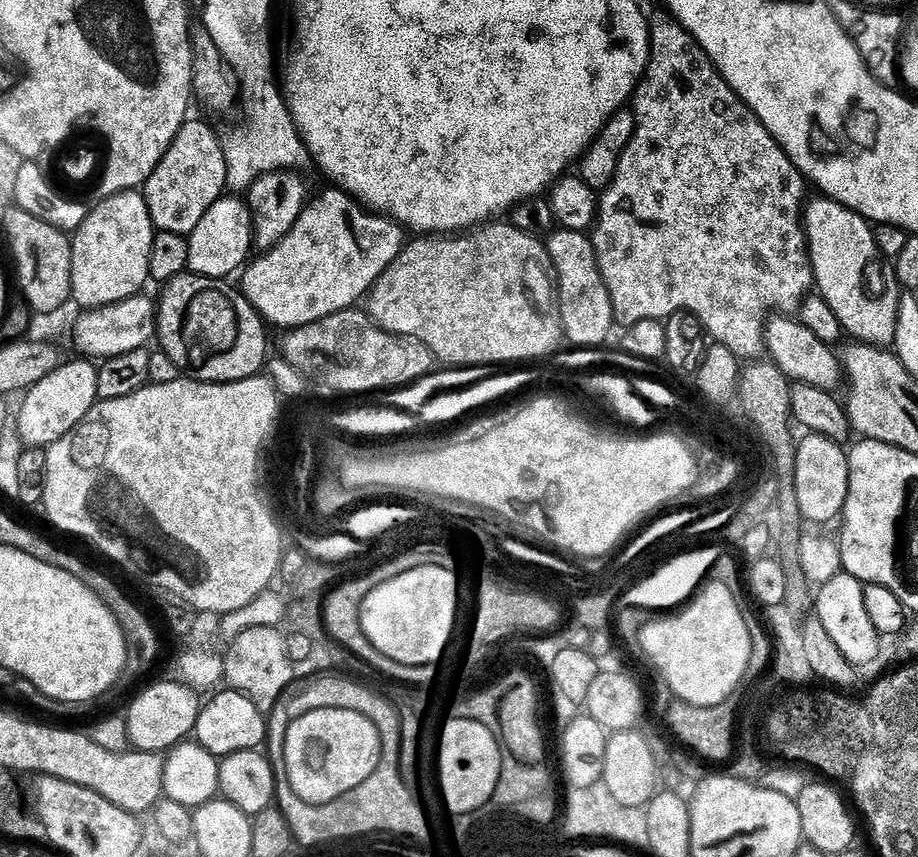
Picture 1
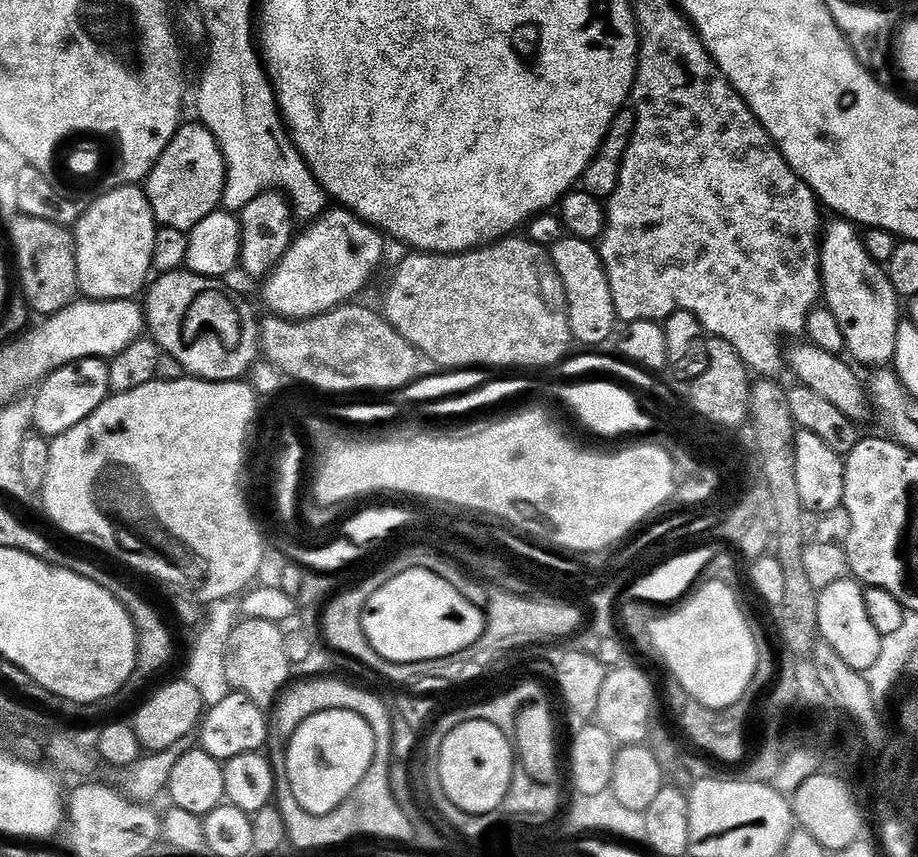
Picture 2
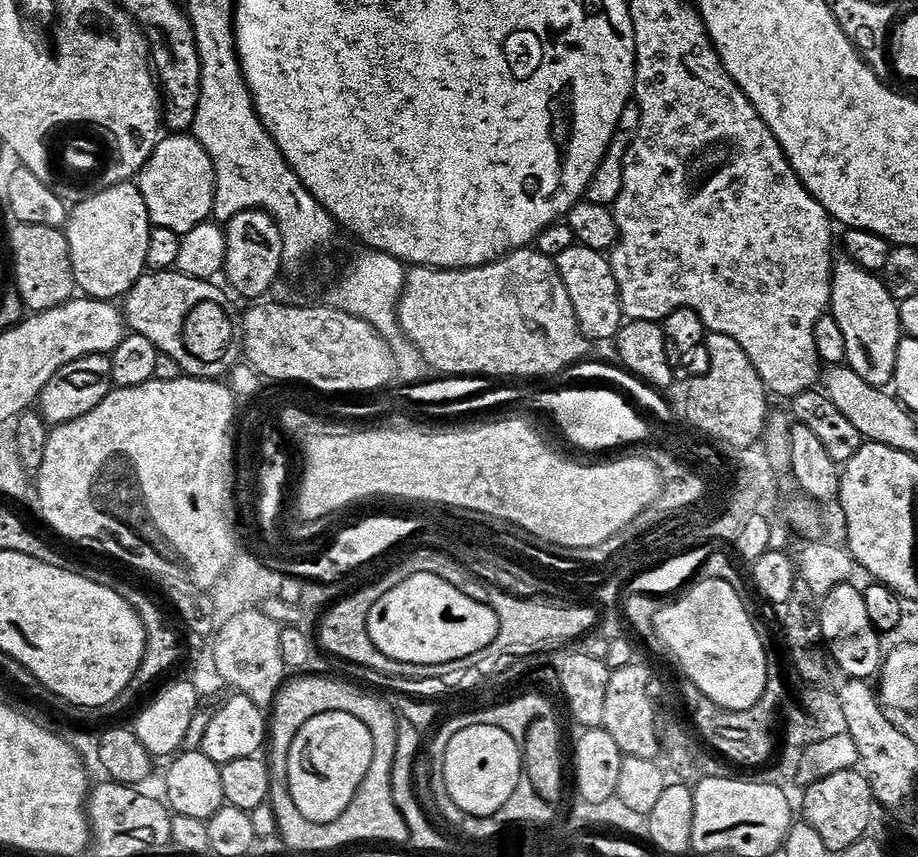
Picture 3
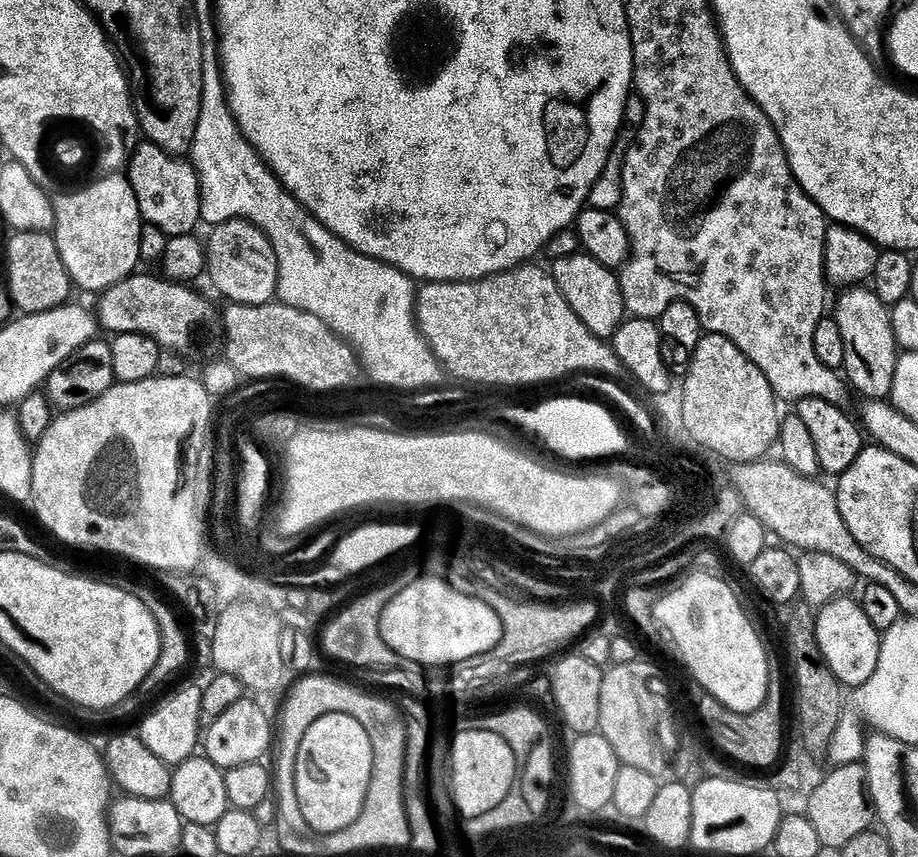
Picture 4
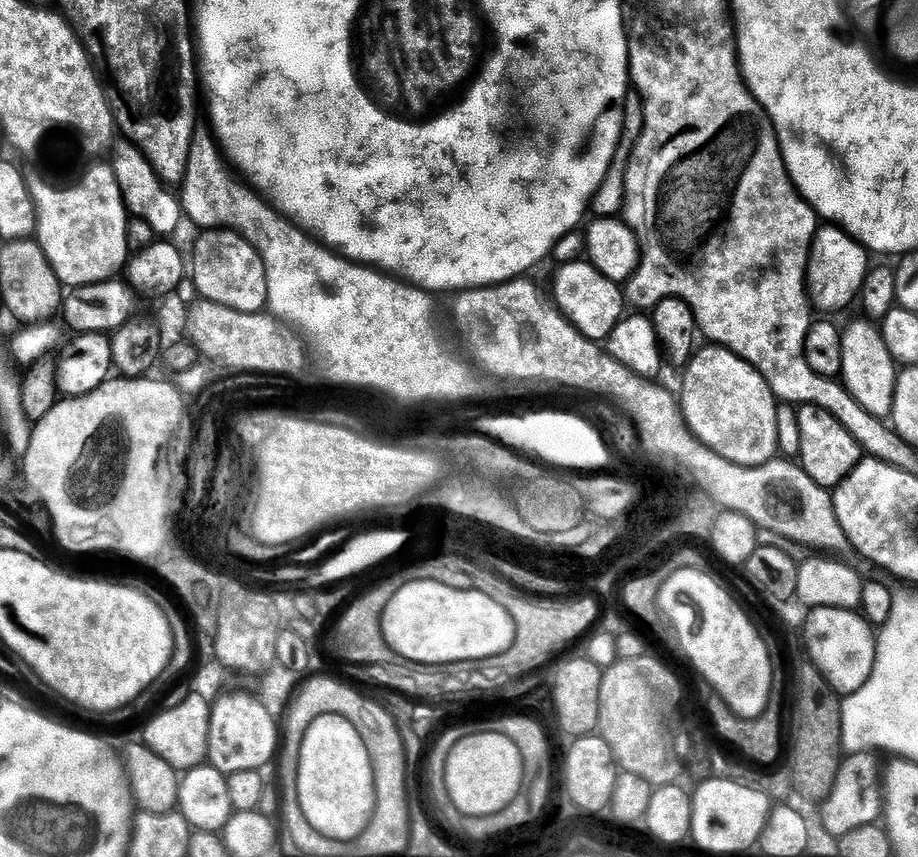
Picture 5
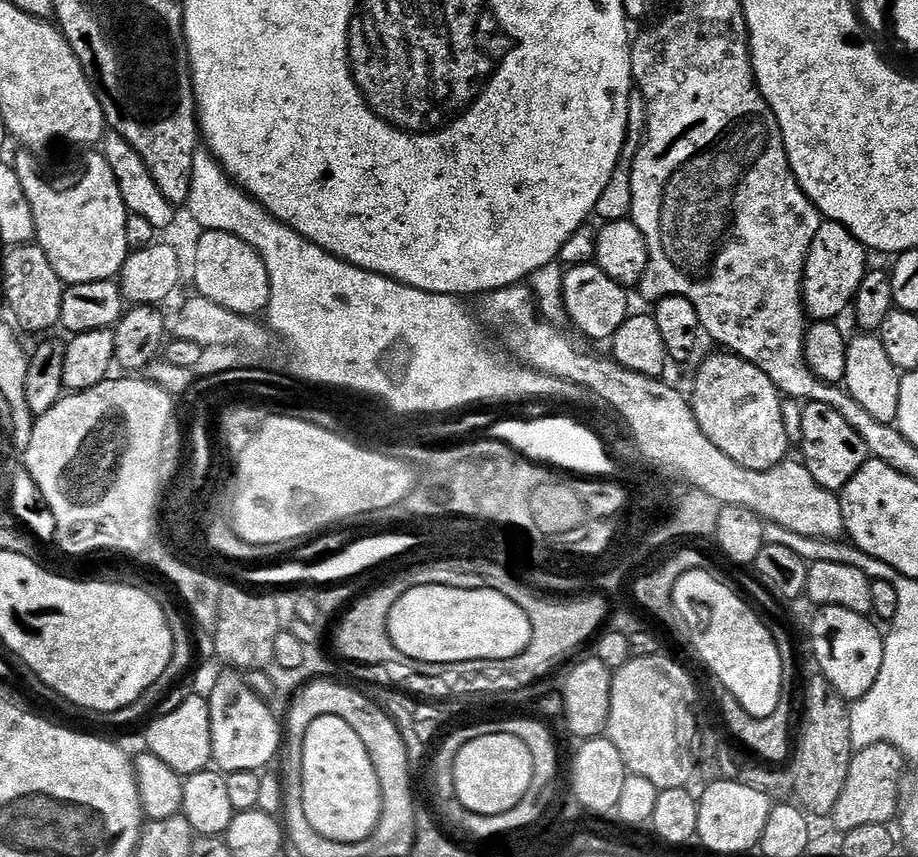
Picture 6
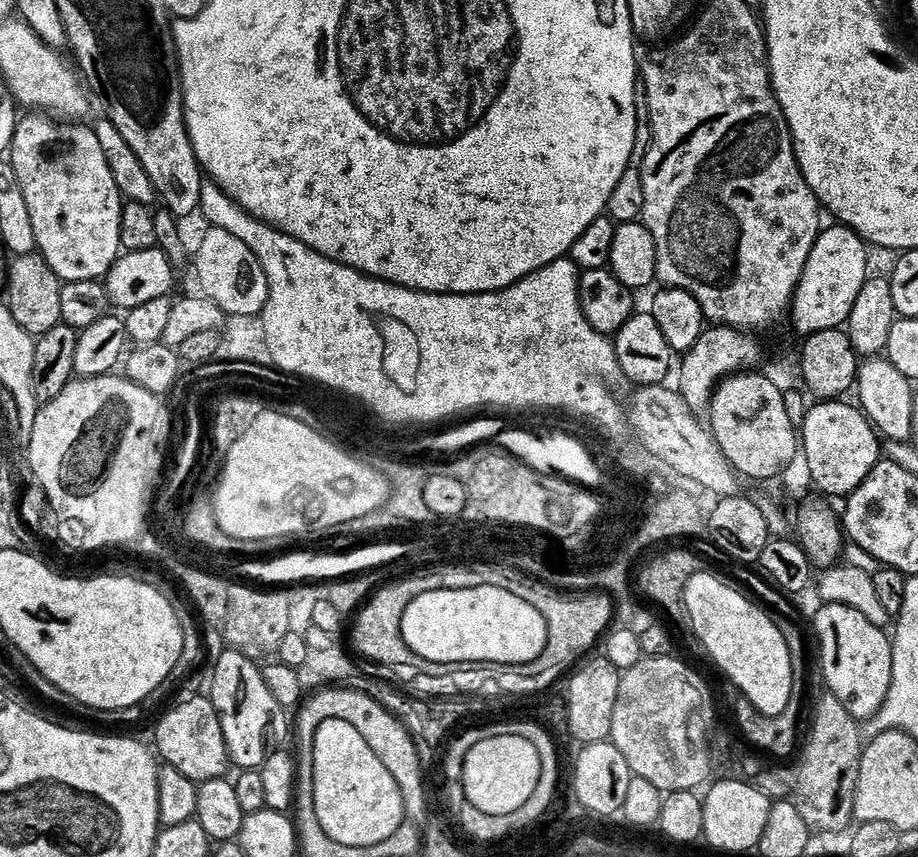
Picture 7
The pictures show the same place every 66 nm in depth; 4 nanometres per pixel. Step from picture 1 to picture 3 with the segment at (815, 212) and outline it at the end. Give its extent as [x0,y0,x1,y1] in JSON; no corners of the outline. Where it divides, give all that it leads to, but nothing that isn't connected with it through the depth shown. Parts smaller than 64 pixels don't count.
[830,258,902,389]

